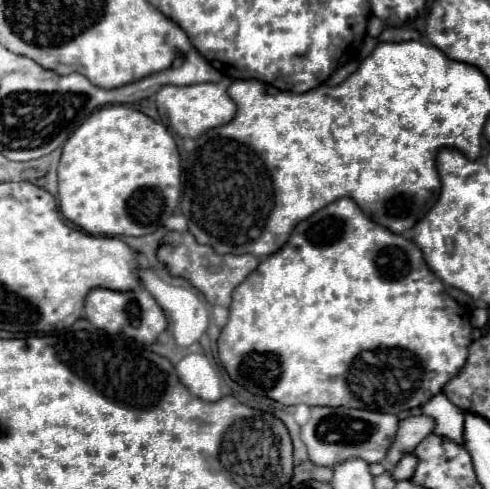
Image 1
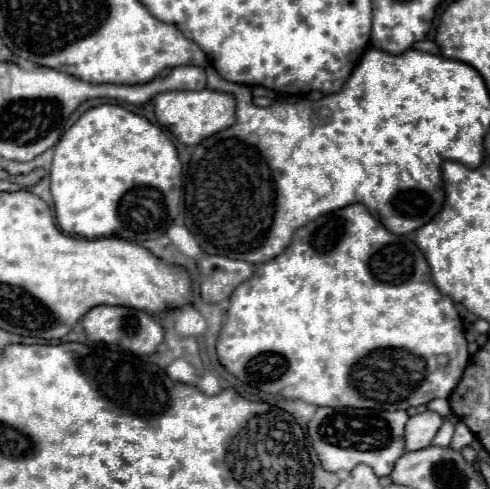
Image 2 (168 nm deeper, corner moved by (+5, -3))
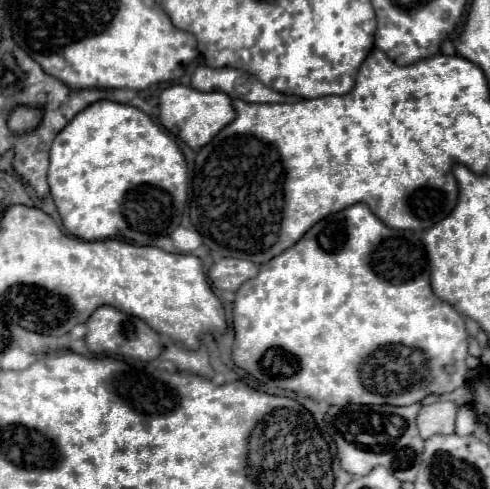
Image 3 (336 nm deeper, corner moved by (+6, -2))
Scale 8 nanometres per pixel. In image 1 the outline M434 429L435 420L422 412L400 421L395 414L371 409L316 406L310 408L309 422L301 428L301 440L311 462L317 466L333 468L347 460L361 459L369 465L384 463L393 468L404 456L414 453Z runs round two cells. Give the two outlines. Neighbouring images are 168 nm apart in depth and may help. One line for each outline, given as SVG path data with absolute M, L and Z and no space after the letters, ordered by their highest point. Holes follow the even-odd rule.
M311 407L310 418L301 428L301 440L313 464L333 468L347 460L361 459L371 464L384 463L390 446L394 443L399 426L395 414L371 409L342 407Z
M425 414L409 415L399 422L394 443L390 446L385 459L386 467L395 467L401 459L409 453L414 453L415 448L427 436L434 433L435 420Z

